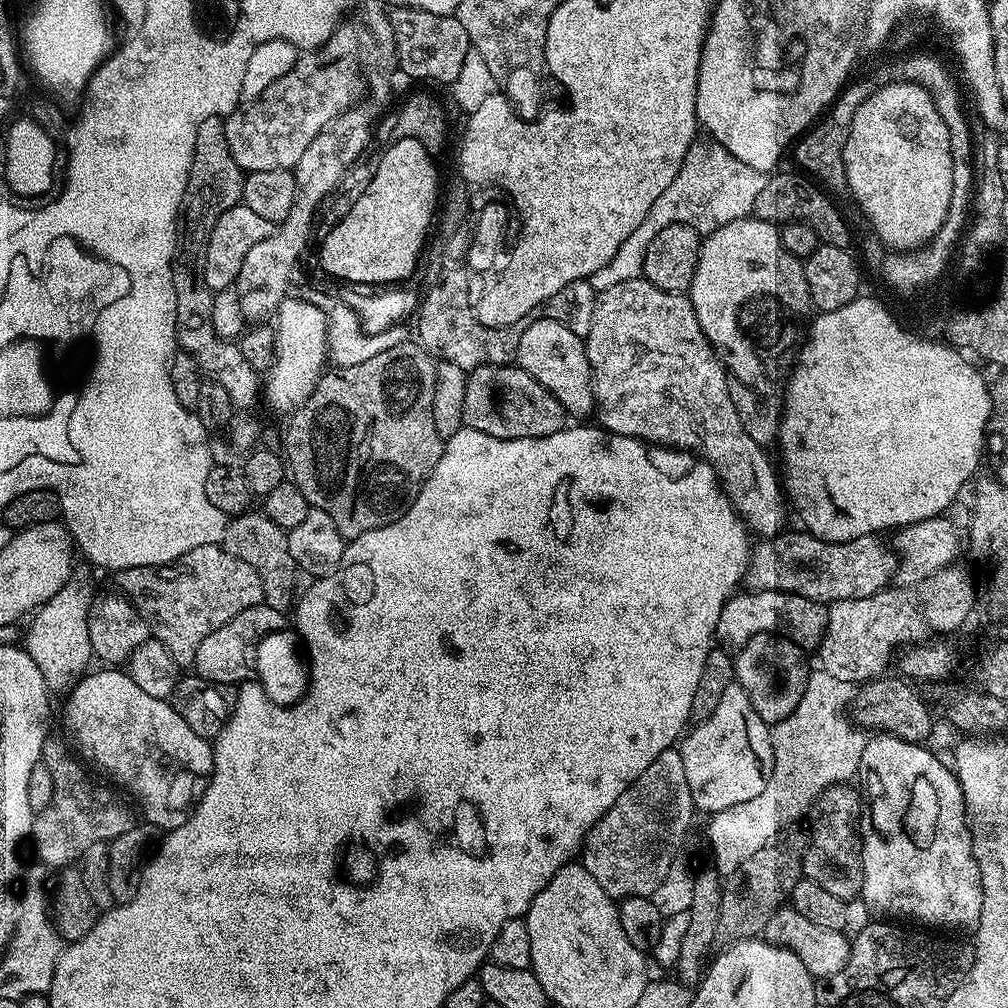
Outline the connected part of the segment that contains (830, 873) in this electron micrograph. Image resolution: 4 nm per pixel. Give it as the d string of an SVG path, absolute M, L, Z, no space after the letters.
M845 782L835 784L833 788L827 788L810 809L810 817L812 816L812 828L810 827L810 835L808 838L808 848L804 851L804 876L807 879L818 882L818 886L822 886L826 890L830 890L830 894L834 894L834 898L842 898L846 900L857 899L864 890L864 871L862 870L862 828L860 816L860 804L862 808L862 796L859 791L852 789L851 783Z

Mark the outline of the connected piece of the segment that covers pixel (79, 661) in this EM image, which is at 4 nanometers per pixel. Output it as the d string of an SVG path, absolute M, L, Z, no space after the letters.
M69 580L62 590L58 590L58 594L54 594L54 598L40 607L31 617L33 620L28 628L28 637L22 640L23 647L30 658L34 658L38 670L42 670L44 681L53 693L71 689L81 673L89 667L87 664L94 660L88 629L88 610L94 594L84 589L78 580Z

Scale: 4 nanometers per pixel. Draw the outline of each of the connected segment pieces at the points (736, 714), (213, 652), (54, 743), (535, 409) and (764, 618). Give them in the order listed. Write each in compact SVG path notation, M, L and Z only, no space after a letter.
M735 682L726 686L714 714L699 721L695 727L678 744L682 766L686 766L686 782L690 782L693 805L699 811L701 808L705 814L711 814L738 806L738 802L750 802L750 798L758 798L758 794L766 790L766 782L772 773L772 734L770 725L758 716L758 710L754 710L750 704L750 698L746 698L746 690L742 690L742 686Z
M265 603L250 606L250 610L242 610L242 614L234 614L226 626L218 626L214 634L206 634L206 638L202 638L202 646L198 646L194 661L195 675L215 684L233 686L251 681L256 671L259 644L271 632L287 629L289 624L289 617L285 613L274 610L274 606Z
M55 738L45 740L42 762L54 778L54 798L46 810L35 813L32 822L30 844L36 847L35 859L39 863L52 870L63 870L75 865L90 846L110 842L132 828L134 817L131 810L110 789L95 784L62 741Z
M483 364L468 372L466 395L462 401L462 418L463 427L482 430L482 434L490 434L490 438L503 440L546 438L566 426L566 413L558 398L554 398L554 394L550 394L550 390L543 388L533 376L512 364Z
M763 590L737 591L722 606L722 614L718 614L716 640L719 647L735 654L739 652L754 634L774 632L800 645L805 650L815 649L824 637L824 627L828 621L825 605L810 598L795 596L792 592L765 592Z

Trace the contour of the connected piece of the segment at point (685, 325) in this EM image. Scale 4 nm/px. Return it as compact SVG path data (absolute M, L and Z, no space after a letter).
M643 278L618 282L618 286L598 292L594 318L590 318L590 334L584 340L584 353L588 356L588 369L592 371L591 399L596 400L599 427L615 436L633 436L652 446L669 444L688 452L700 448L703 463L716 472L720 487L749 533L756 535L757 532L757 537L767 538L785 531L787 524L784 523L788 520L788 512L790 516L790 508L781 477L777 469L776 472L772 469L766 449L746 434L742 418L738 418L738 410L734 410L734 402L730 402L730 377L702 332L702 326L698 326L694 306L687 295L658 290L658 286Z

